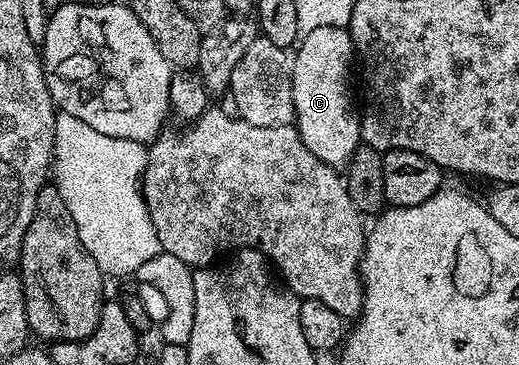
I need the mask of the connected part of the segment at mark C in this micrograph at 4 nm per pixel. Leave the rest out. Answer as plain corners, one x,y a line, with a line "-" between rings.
329,26
302,34
293,54
290,67
293,125
304,148
308,148
316,160
335,168
345,167
364,138
354,102
350,99
350,65
353,62
355,65
356,51
349,29

